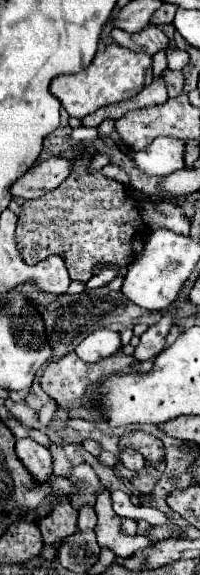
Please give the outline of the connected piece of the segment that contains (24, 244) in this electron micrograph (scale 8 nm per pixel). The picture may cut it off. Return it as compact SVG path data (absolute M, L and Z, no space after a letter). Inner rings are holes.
M84 151L82 157L72 161L72 171L68 179L56 187L54 191L46 193L40 199L26 201L22 205L22 213L18 215L18 225L16 225L16 245L22 255L22 259L28 265L36 265L38 261L44 261L48 255L58 255L64 259L70 279L72 281L82 281L86 283L96 267L128 267L130 263L136 261L136 257L142 253L146 245L146 237L150 237L150 227L142 223L140 215L140 201L134 199L130 189L110 177L104 177L100 171L90 173L90 163L96 151Z

